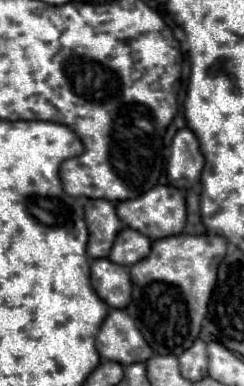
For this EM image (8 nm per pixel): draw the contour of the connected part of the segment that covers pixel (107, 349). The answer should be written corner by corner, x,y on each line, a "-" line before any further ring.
121,309
109,311
95,339
95,347
103,359
117,361
121,365
147,361
153,355
139,329
135,329
135,321
131,321
131,317

